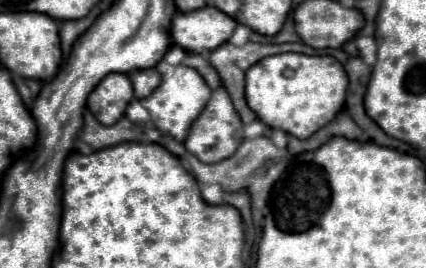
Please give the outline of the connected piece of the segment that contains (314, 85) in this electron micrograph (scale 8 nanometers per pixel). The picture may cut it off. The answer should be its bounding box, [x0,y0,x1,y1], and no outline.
[245,53,347,139]

